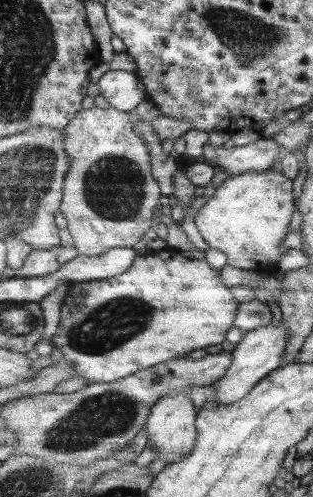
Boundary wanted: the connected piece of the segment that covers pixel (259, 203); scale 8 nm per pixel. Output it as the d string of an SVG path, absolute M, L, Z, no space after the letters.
M283 171L253 172L229 177L210 202L198 212L196 220L213 248L225 252L228 265L263 273L281 269L285 262L285 239L295 217L295 181Z

